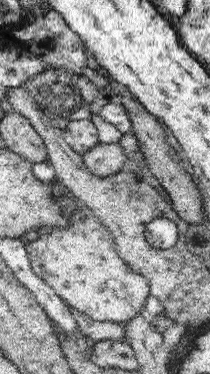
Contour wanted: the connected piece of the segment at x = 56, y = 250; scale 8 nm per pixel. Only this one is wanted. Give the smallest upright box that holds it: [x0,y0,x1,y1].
[26,178,151,327]

